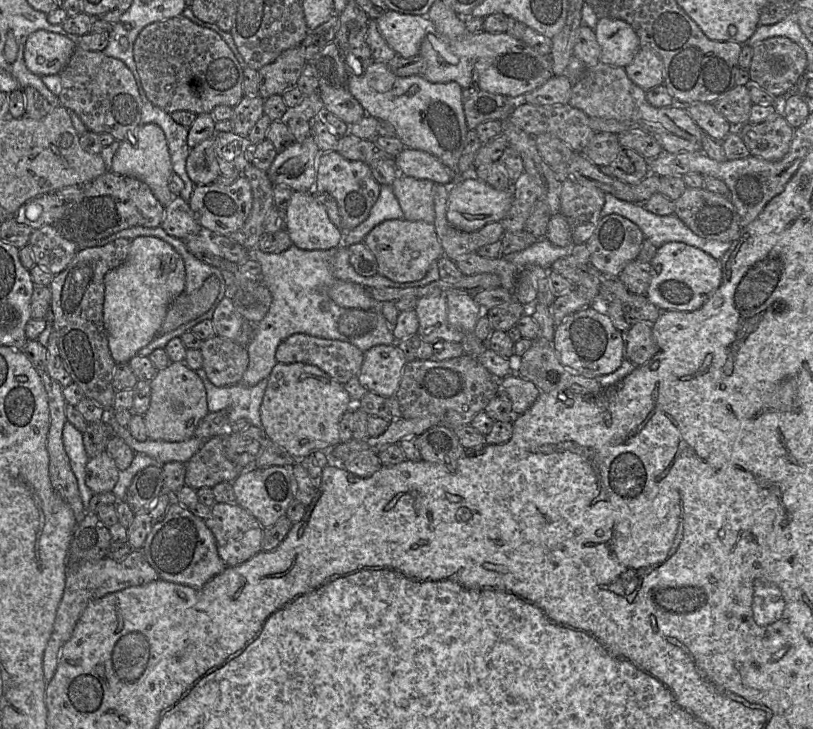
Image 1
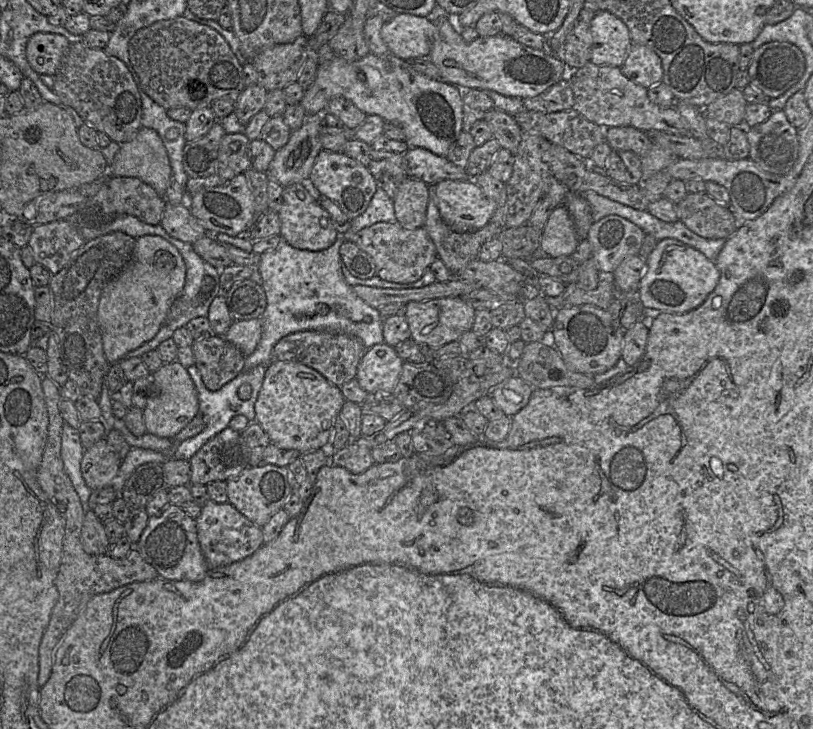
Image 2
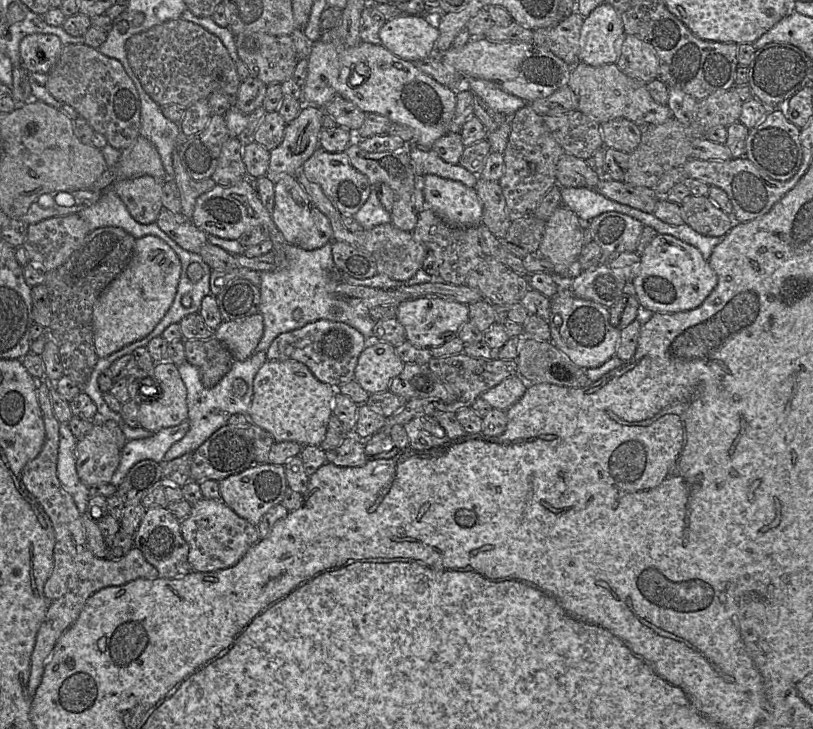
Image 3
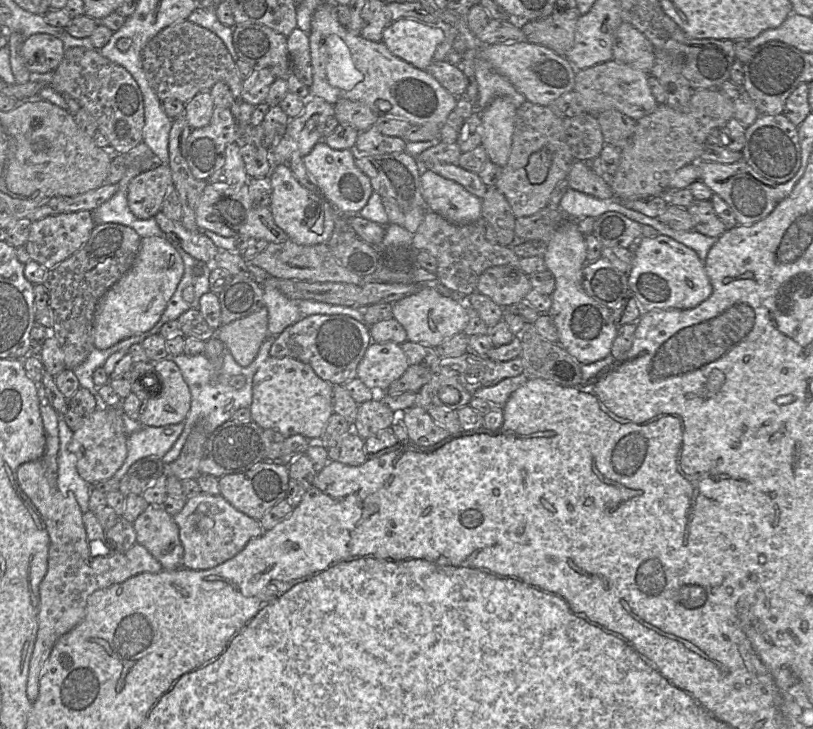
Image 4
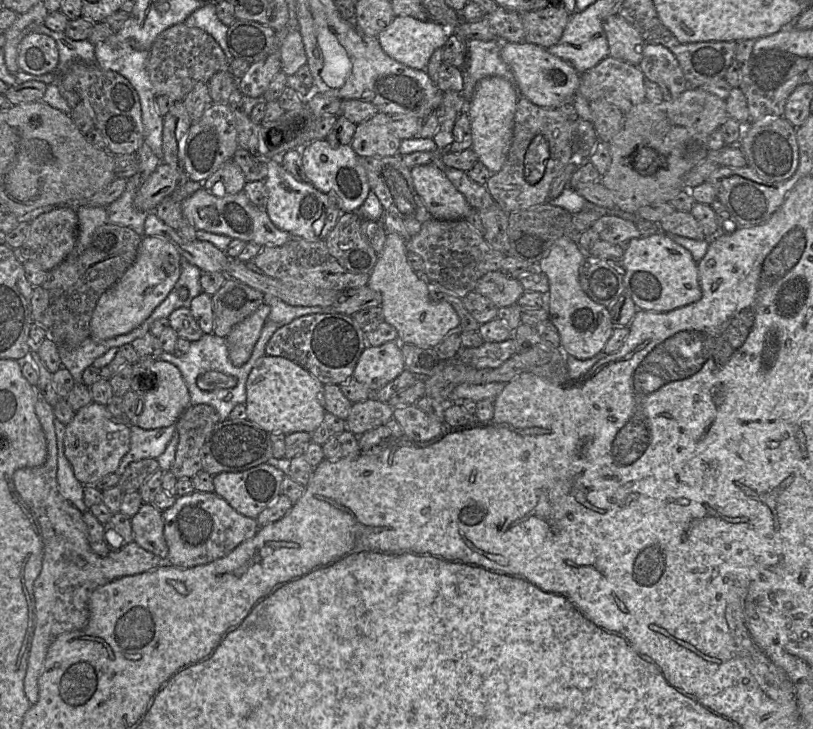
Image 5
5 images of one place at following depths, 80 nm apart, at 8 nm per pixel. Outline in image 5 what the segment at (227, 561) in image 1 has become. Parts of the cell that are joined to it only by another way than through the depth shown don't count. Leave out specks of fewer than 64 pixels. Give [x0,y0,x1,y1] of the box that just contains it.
[162,491,259,568]

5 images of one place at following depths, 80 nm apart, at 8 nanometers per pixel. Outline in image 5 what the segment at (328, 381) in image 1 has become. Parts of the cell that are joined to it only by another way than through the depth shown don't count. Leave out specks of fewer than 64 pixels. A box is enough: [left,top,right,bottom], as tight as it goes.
[246,354,326,433]

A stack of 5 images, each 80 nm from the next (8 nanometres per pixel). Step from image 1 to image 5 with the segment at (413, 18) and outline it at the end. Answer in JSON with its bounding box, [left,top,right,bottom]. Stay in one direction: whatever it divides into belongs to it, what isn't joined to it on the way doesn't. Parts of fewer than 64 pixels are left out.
[377,16,447,70]

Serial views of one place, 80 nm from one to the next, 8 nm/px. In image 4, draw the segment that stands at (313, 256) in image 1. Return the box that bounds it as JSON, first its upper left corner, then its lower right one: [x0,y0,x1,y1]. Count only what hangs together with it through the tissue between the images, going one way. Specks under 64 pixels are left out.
[262,287,361,337]

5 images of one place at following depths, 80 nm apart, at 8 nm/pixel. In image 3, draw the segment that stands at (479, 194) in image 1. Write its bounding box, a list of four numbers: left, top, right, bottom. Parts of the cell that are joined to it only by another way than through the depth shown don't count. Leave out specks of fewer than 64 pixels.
[419,175,483,227]

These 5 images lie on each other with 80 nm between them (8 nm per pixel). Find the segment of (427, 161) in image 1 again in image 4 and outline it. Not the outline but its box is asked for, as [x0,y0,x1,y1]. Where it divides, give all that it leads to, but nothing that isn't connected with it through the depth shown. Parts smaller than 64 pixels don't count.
[419,162,488,199]

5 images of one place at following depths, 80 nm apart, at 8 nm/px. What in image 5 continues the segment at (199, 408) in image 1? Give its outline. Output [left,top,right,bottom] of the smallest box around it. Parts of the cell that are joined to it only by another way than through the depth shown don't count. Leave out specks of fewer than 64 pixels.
[129,359,191,430]

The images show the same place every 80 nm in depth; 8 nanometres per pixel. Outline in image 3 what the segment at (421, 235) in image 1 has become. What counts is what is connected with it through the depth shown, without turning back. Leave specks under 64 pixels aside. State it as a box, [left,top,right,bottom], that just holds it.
[294,168,428,281]

